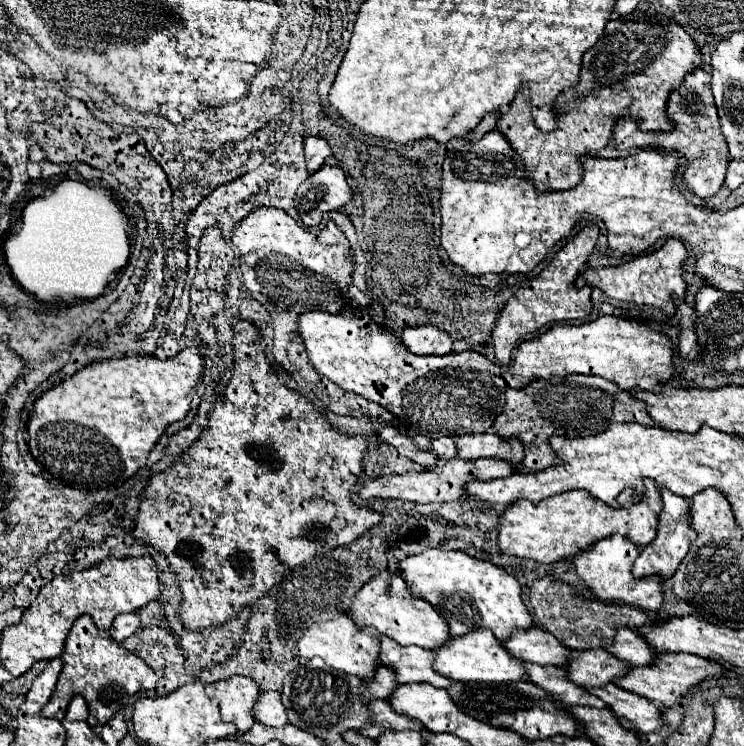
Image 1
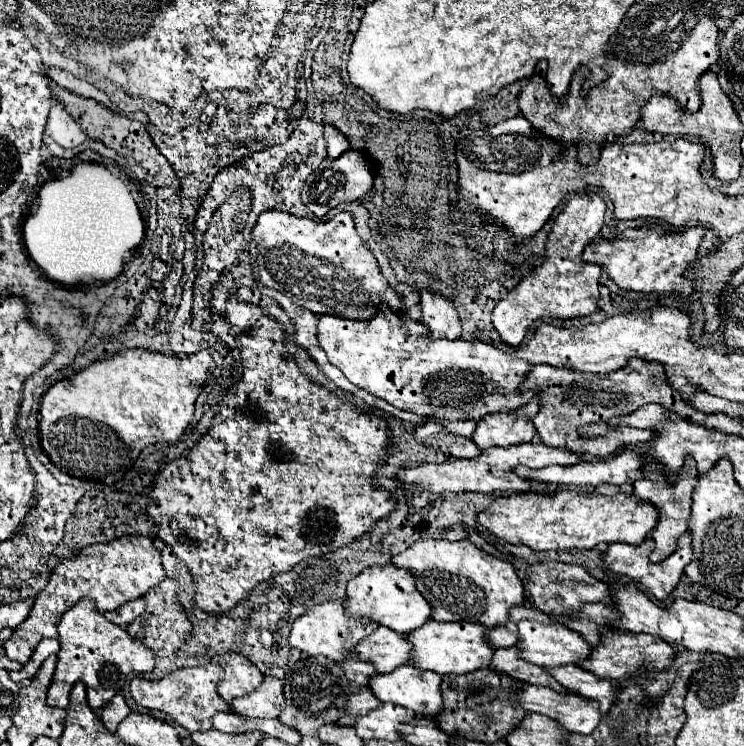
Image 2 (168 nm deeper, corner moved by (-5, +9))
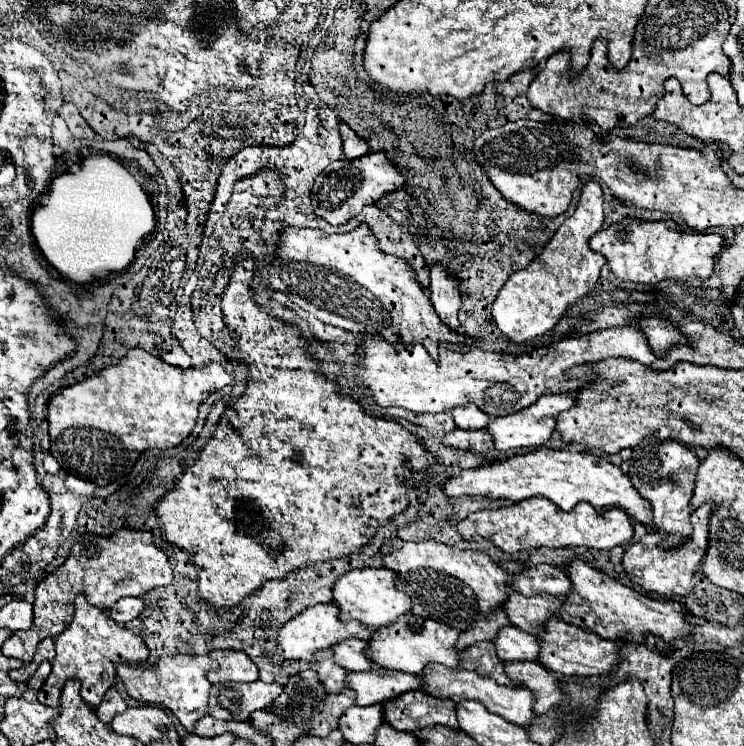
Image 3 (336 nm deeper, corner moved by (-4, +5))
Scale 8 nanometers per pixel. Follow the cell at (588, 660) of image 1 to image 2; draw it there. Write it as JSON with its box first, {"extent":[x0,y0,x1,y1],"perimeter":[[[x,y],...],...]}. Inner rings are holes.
{"extent":[517,620,591,668],"perimeter":[[[521,620],[517,628],[517,648],[521,650],[521,658],[537,666],[553,668],[571,662],[577,664],[591,654],[587,642],[559,622],[541,624],[533,620]]]}

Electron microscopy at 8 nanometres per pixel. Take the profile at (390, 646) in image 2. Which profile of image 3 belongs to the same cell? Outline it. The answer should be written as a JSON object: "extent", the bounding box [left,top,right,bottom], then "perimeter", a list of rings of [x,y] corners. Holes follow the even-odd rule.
{"extent":[332,640,374,672],"perimeter":[[[348,640],[348,642],[340,642],[336,646],[332,646],[334,650],[334,658],[336,662],[340,662],[340,666],[344,666],[346,670],[352,672],[366,672],[374,668],[374,662],[366,656],[368,650],[368,642],[364,640]]]}

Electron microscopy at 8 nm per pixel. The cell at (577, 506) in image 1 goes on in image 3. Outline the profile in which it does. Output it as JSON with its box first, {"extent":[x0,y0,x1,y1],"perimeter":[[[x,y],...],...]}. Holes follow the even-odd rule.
{"extent":[458,498,634,552],"perimeter":[[[530,498],[520,504],[474,512],[458,524],[458,532],[466,540],[472,536],[482,536],[494,542],[504,552],[520,552],[520,550],[530,550],[540,546],[548,546],[548,548],[586,546],[586,548],[610,550],[614,546],[628,546],[634,540],[634,526],[630,522],[630,516],[620,508],[610,508],[608,512],[600,514],[588,502],[580,502],[570,512],[564,512],[544,498],[538,498],[538,500]]]}

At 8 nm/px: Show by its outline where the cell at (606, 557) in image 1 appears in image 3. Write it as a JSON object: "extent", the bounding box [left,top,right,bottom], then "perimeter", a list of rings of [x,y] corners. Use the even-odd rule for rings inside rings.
{"extent":[622,506,712,596],"perimeter":[[[700,506],[698,510],[694,510],[692,536],[676,550],[668,550],[668,554],[658,550],[658,542],[660,542],[660,538],[664,538],[664,534],[660,534],[660,532],[652,530],[640,542],[632,542],[622,556],[622,566],[624,566],[626,574],[630,576],[630,580],[640,584],[646,592],[656,592],[662,596],[674,596],[674,594],[686,596],[686,594],[690,594],[692,592],[690,580],[704,558],[704,550],[708,548],[708,516],[710,516],[710,512],[712,512],[712,506]]]}

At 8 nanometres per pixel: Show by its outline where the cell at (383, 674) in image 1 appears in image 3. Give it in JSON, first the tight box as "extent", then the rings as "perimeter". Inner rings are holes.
{"extent":[310,650,348,694],"perimeter":[[[320,650],[320,654],[316,654],[318,660],[310,664],[312,670],[316,670],[320,674],[320,680],[324,682],[324,686],[328,686],[330,694],[338,694],[344,688],[348,688],[346,676],[348,670],[344,670],[342,666],[338,666],[334,662],[334,652],[332,650]]]}

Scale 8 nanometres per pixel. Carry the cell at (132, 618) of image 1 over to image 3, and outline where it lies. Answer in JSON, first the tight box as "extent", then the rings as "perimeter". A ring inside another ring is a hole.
{"extent":[110,598,144,626],"perimeter":[[[122,598],[110,608],[110,616],[122,626],[122,624],[134,620],[142,612],[142,608],[144,608],[142,598]]]}

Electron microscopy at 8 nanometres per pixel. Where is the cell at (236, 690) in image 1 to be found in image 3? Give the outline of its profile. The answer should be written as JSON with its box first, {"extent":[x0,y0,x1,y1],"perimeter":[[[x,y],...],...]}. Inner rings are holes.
{"extent":[210,650,258,682],"perimeter":[[[214,650],[214,652],[210,652],[210,656],[220,664],[220,668],[210,676],[232,676],[236,682],[258,680],[258,668],[244,652]]]}

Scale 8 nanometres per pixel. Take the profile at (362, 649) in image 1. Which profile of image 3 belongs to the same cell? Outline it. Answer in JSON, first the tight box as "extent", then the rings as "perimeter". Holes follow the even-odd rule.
{"extent":[278,604,372,662],"perimeter":[[[316,604],[312,608],[306,608],[296,618],[292,618],[290,622],[286,622],[282,626],[282,630],[278,634],[278,650],[282,652],[284,658],[314,662],[316,660],[314,652],[324,650],[324,648],[332,648],[334,644],[340,644],[342,640],[348,640],[348,638],[370,640],[372,630],[368,630],[366,626],[360,626],[360,622],[342,624],[338,616],[330,616],[330,604]]]}

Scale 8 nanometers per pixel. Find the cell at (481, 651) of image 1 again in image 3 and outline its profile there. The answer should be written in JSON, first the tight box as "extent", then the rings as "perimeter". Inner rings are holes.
{"extent":[370,614,460,676],"perimeter":[[[408,614],[400,618],[396,626],[388,626],[388,630],[374,632],[370,640],[370,658],[388,670],[400,670],[414,676],[422,676],[422,672],[432,662],[444,664],[446,668],[452,668],[452,670],[460,670],[460,656],[456,650],[458,636],[460,636],[458,630],[442,622]]]}

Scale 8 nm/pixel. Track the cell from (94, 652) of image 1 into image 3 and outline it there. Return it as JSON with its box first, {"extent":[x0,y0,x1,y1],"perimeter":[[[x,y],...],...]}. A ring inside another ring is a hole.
{"extent":[38,596,148,706],"perimeter":[[[78,596],[74,602],[74,618],[70,626],[54,638],[56,642],[56,658],[52,660],[52,672],[46,678],[44,686],[38,692],[38,700],[46,706],[60,706],[60,694],[66,684],[66,680],[78,678],[82,682],[82,700],[88,706],[98,706],[106,694],[116,684],[116,668],[122,662],[128,664],[140,664],[148,658],[148,646],[144,640],[124,626],[116,624],[112,618],[108,618],[100,608],[86,602],[84,596]]]}

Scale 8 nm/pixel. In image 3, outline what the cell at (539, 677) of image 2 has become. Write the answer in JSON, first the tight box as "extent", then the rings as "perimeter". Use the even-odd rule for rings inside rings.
{"extent":[460,642,520,688],"perimeter":[[[480,642],[476,646],[462,650],[460,660],[462,660],[464,670],[480,672],[482,676],[492,676],[502,686],[512,686],[512,688],[520,686],[520,684],[512,682],[510,676],[506,674],[504,662],[496,656],[496,648],[492,642]]]}

